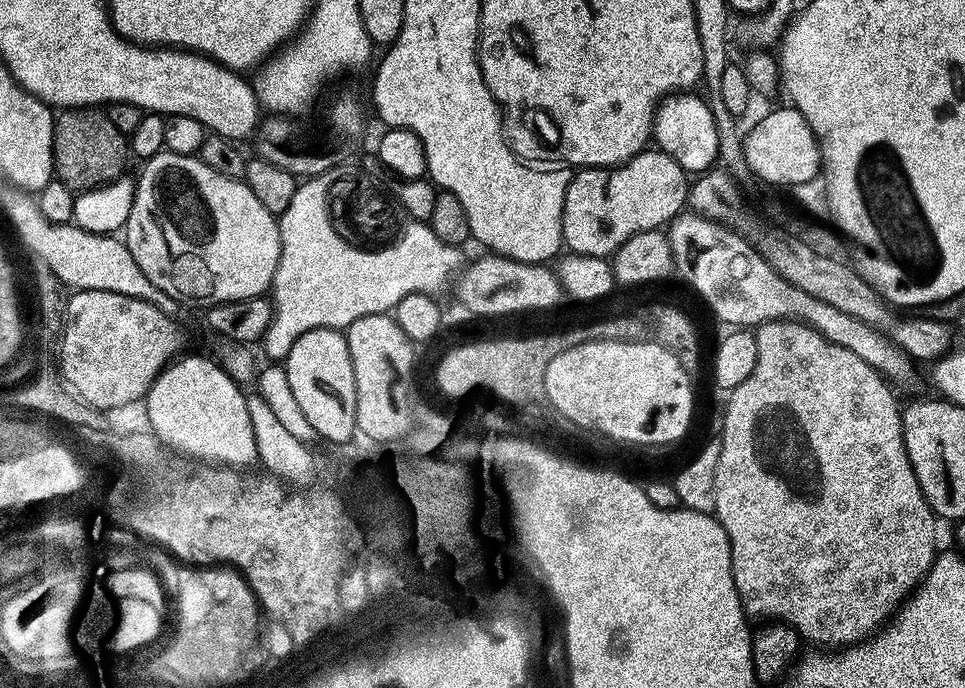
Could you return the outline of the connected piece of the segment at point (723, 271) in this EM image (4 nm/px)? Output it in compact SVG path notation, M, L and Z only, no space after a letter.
M688 210L667 225L666 235L678 276L680 272L686 283L704 288L701 298L722 323L732 324L728 326L740 330L752 330L770 320L795 320L808 324L830 342L858 354L858 358L875 368L885 381L896 385L911 378L914 364L903 349L870 326L786 282L739 232Z

